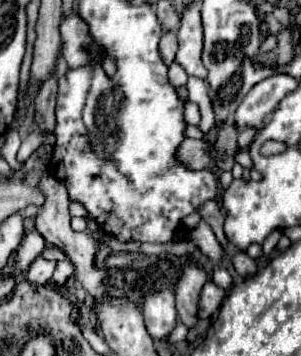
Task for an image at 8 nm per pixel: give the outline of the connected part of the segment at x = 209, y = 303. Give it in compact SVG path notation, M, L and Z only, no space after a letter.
M207 281L203 291L201 291L201 297L199 297L199 313L197 313L197 317L199 319L211 317L221 307L223 299L225 299L225 289L217 287L213 281Z

